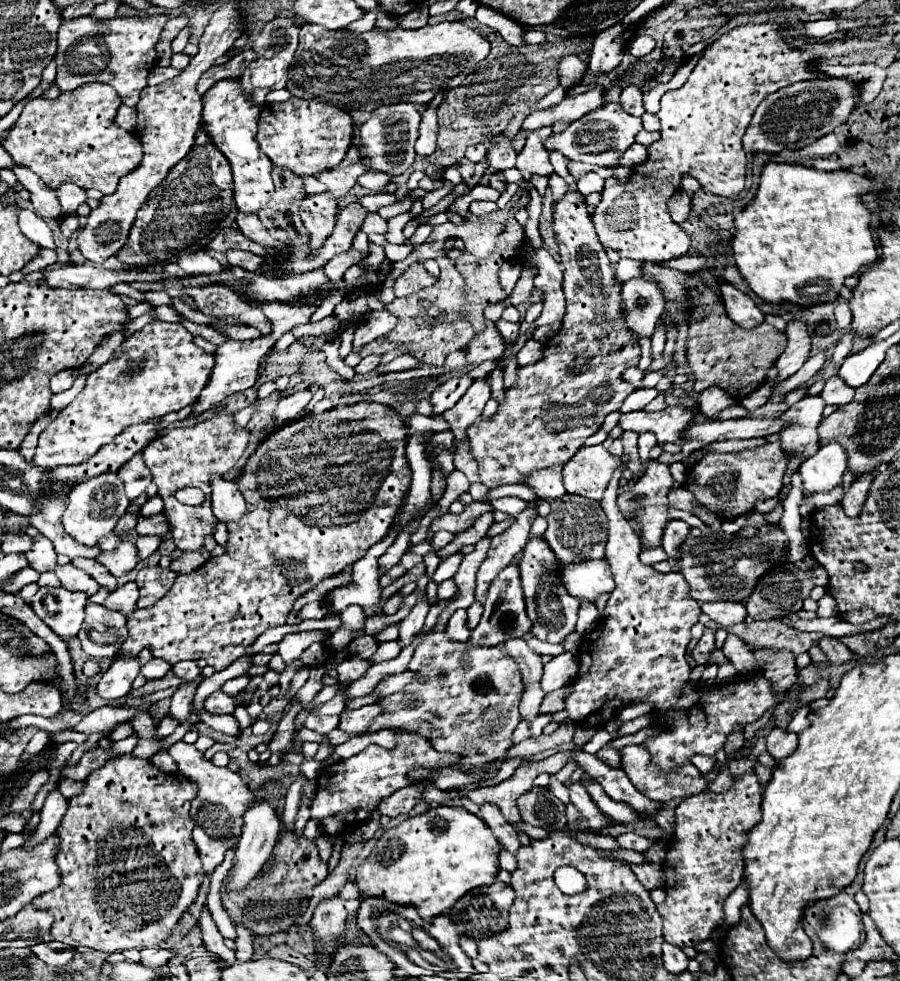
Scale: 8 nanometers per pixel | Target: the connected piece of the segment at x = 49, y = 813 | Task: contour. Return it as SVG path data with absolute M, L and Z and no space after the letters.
M59 788L51 790L47 794L47 798L45 798L45 804L43 804L41 812L39 812L41 820L39 820L35 832L27 838L27 842L21 848L29 850L33 846L39 846L39 842L43 842L43 838L49 838L57 830L63 814L65 814L65 810L67 810L67 798L63 798L63 794L59 792Z

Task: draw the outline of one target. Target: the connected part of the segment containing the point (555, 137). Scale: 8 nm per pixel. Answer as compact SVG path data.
M605 104L601 110L593 110L585 114L585 118L579 118L577 122L569 124L561 134L551 134L545 142L547 150L561 150L563 156L575 162L589 162L593 166L605 166L615 168L619 164L619 158L623 152L635 142L635 136L643 130L641 118L635 118L627 114L621 104Z

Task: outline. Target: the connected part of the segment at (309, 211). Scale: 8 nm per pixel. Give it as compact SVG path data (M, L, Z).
M329 192L309 194L301 200L301 220L309 230L309 248L317 250L333 232L337 200Z

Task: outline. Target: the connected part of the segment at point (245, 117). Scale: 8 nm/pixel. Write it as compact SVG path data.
M233 78L219 80L203 96L203 126L213 138L215 146L227 156L233 168L233 198L235 198L239 212L243 214L265 208L265 204L273 196L273 180L271 180L273 164L255 140L259 112L261 110L257 106L247 102L245 90Z

